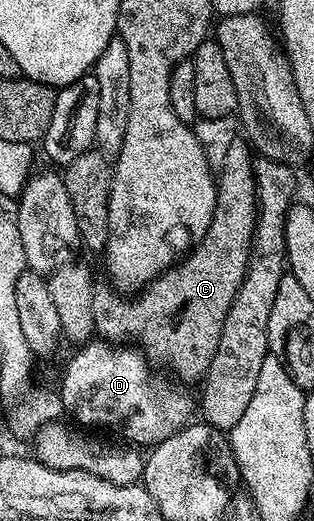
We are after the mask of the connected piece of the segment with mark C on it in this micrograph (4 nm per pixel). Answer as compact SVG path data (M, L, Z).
M237 136L222 156L216 178L216 207L210 228L199 235L192 249L171 270L165 270L154 281L127 302L125 295L111 285L93 285L90 308L94 308L96 334L105 342L135 344L153 363L161 362L177 374L179 381L199 383L218 352L218 340L222 340L222 324L226 324L226 312L242 288L246 276L246 264L250 260L250 248L256 228L256 181L254 180L254 150L243 137Z

